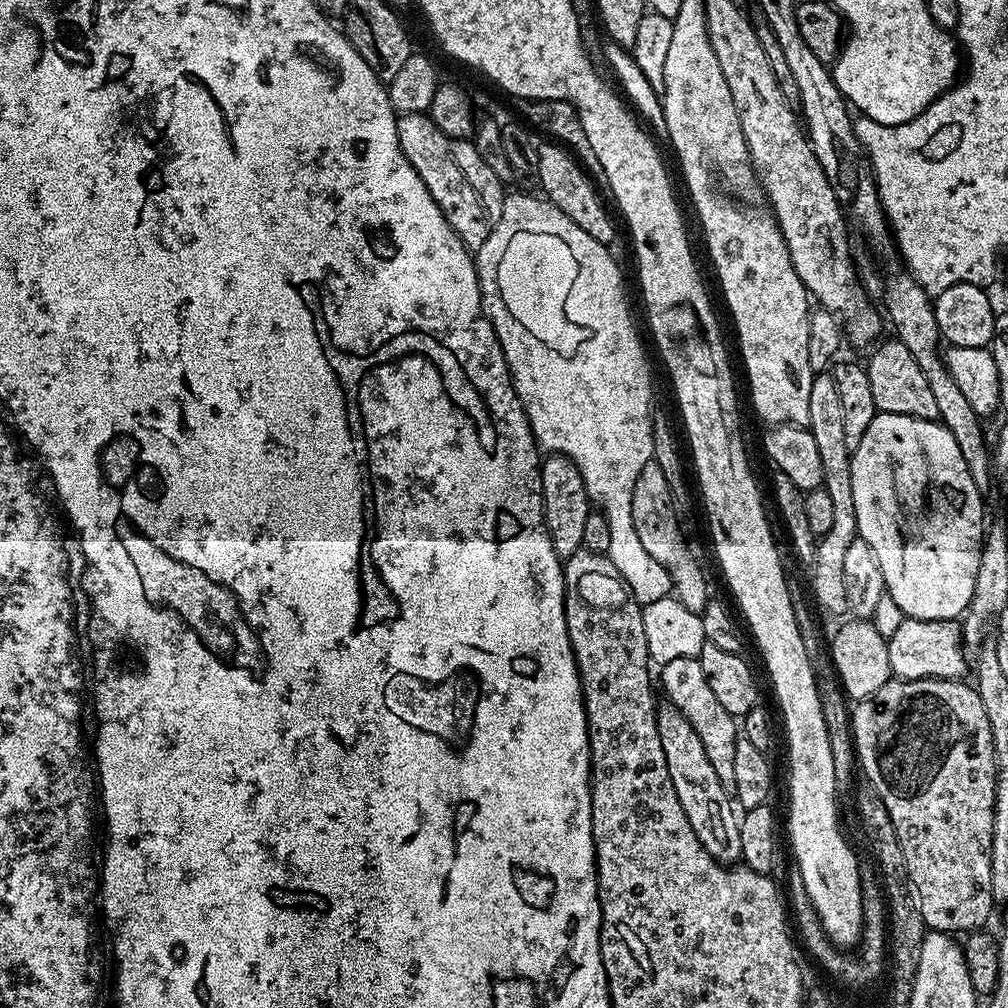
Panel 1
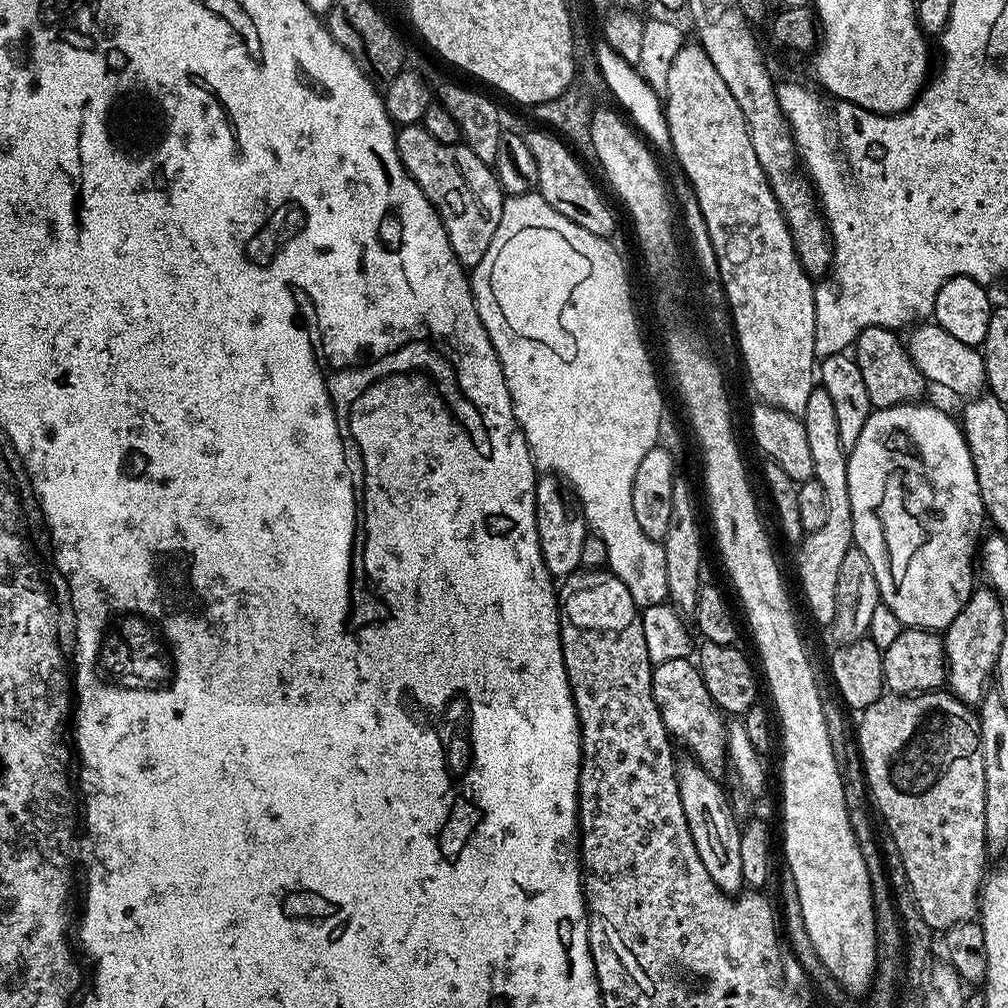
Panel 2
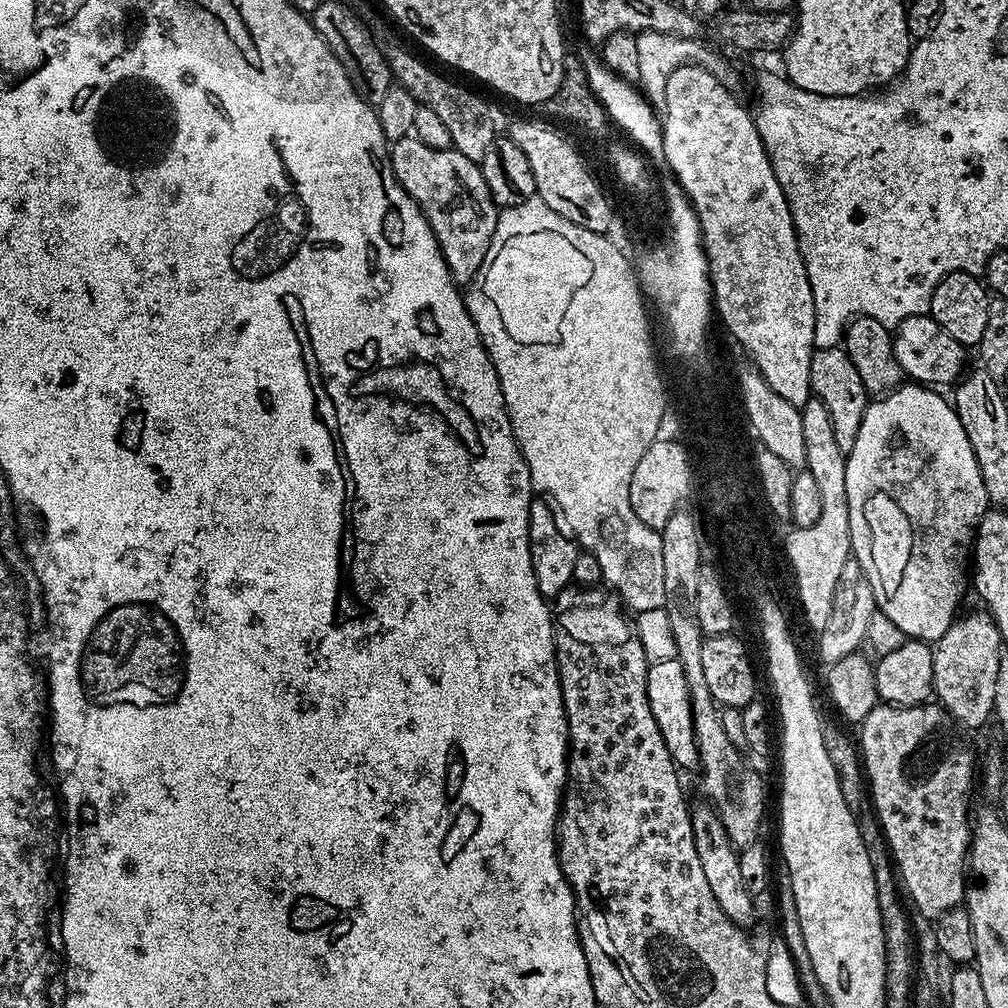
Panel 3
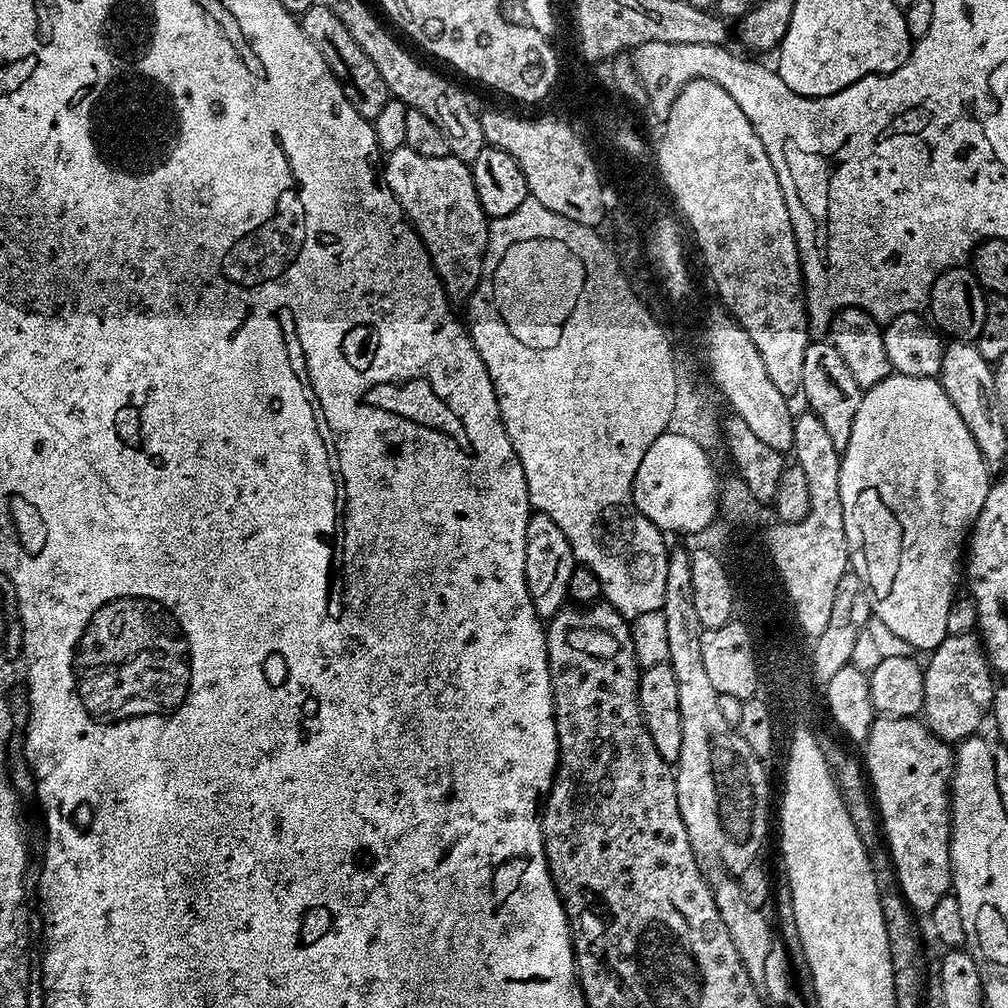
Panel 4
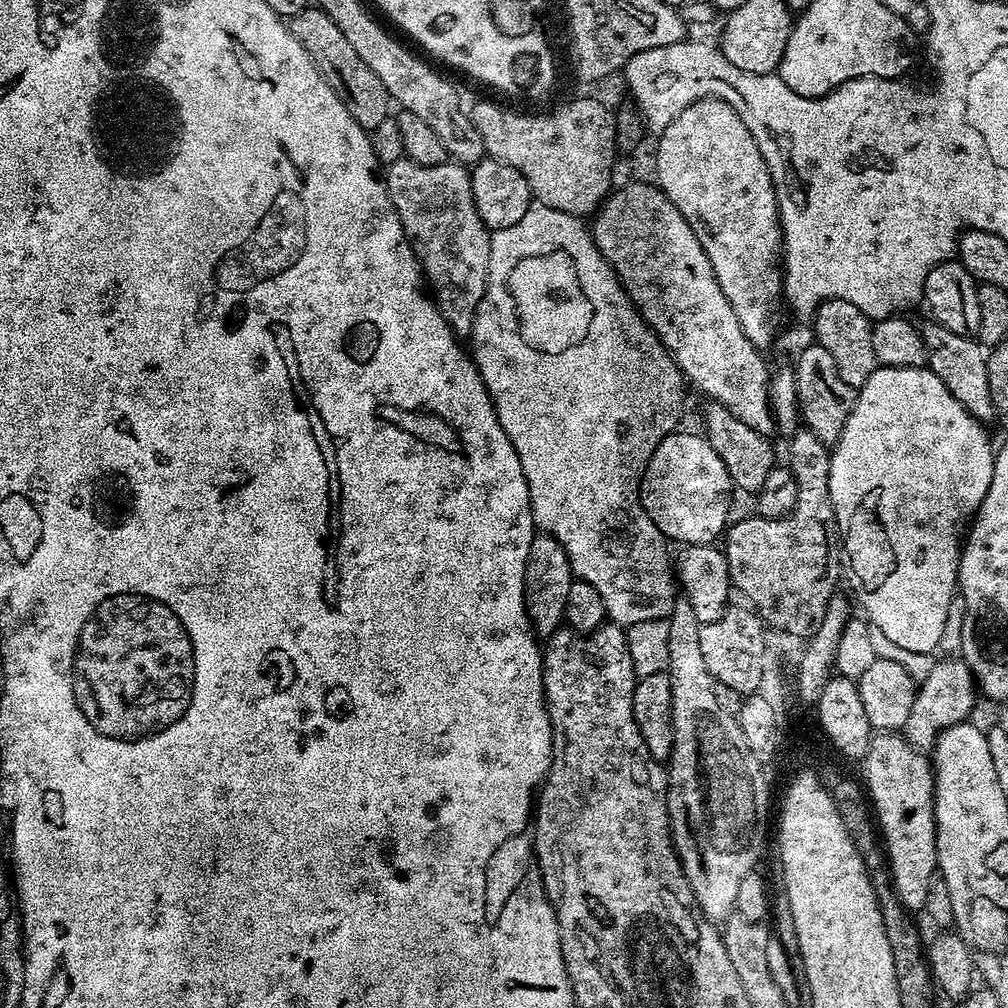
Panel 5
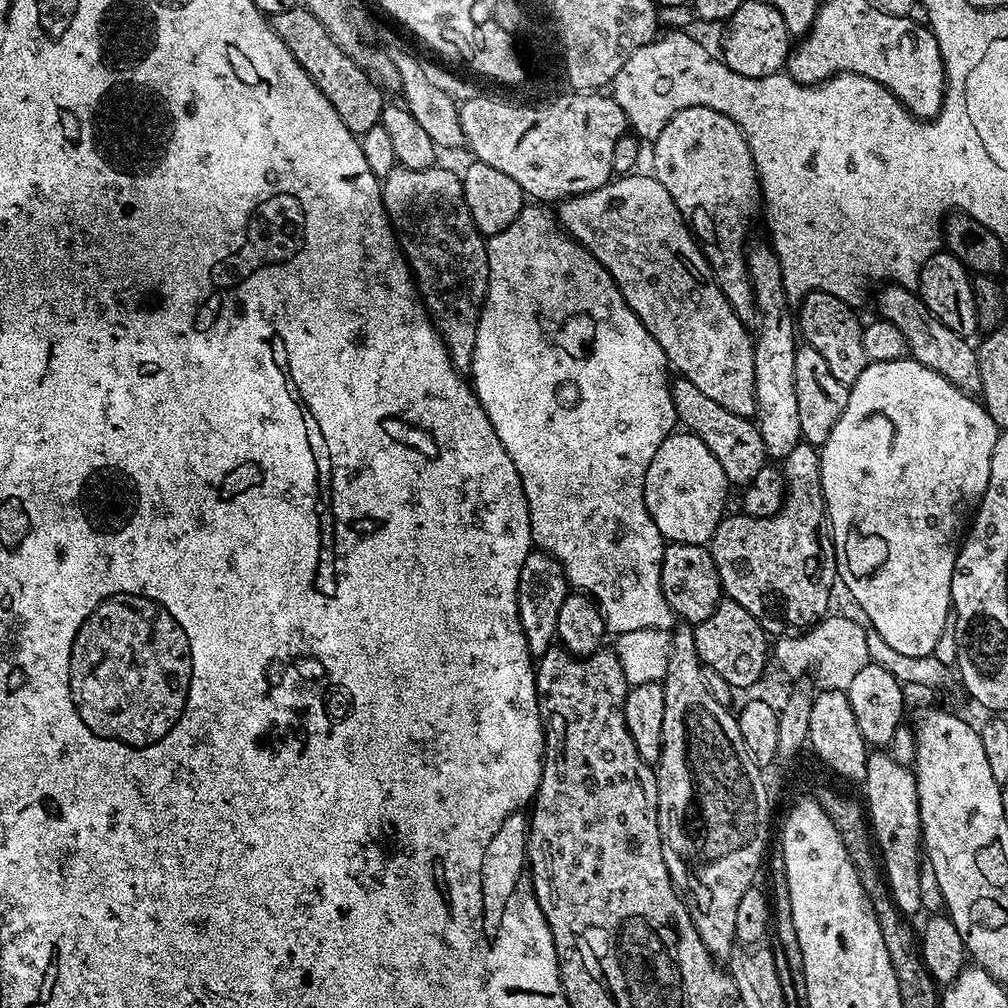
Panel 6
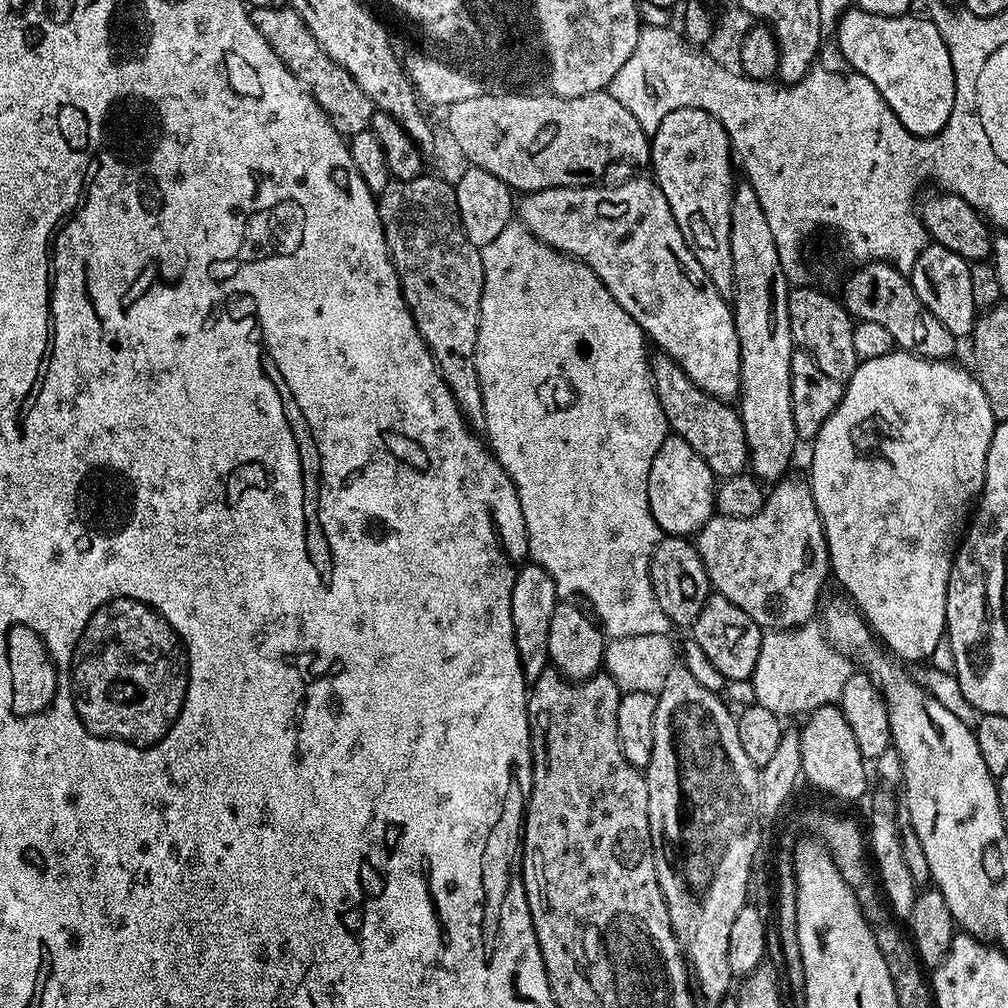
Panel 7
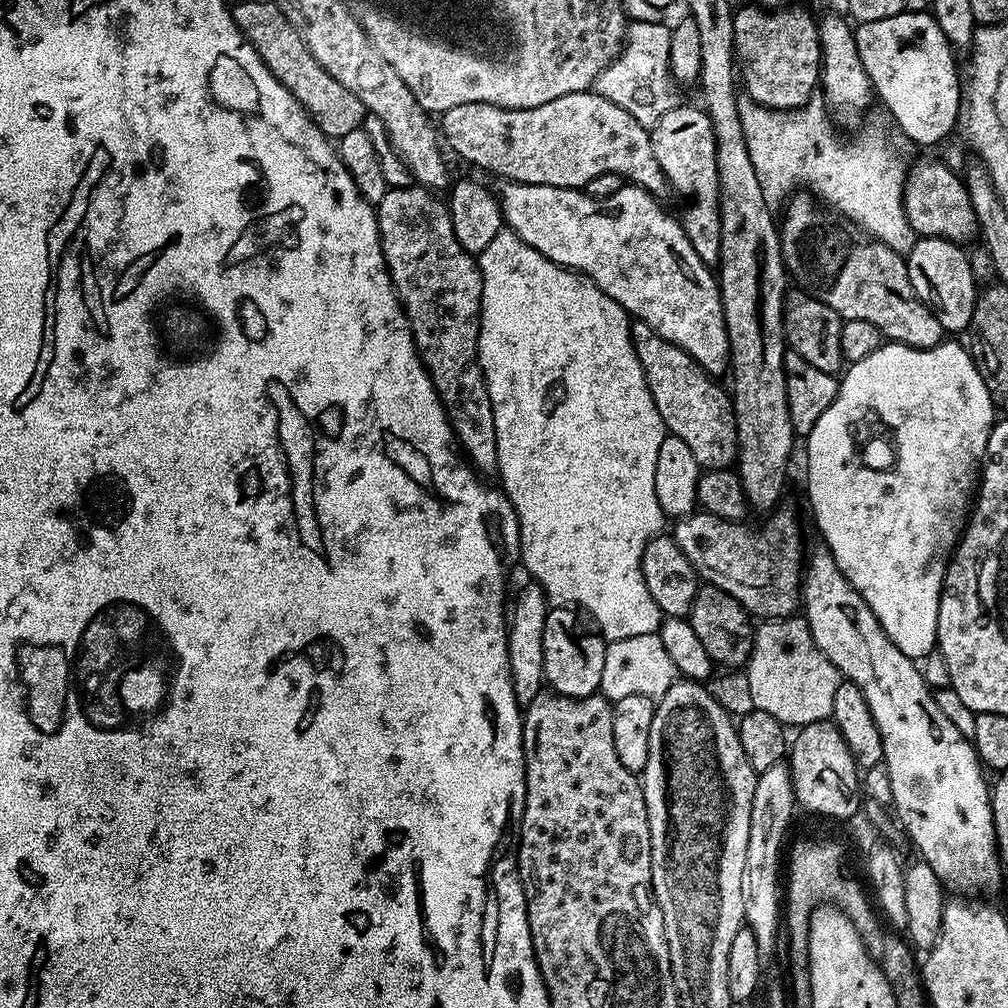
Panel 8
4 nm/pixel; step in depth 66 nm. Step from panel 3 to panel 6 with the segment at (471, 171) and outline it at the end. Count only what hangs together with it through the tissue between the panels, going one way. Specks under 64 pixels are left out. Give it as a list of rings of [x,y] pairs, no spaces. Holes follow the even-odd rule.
[[[398,166],[383,177],[380,193],[388,219],[398,237],[403,259],[408,261],[420,299],[432,317],[432,325],[438,335],[444,339],[453,366],[458,370],[471,369],[474,342],[478,338],[480,308],[488,289],[488,245],[485,237],[474,226],[474,218],[470,218],[470,206],[466,206],[464,197],[463,179],[443,166],[430,170],[406,170]]]

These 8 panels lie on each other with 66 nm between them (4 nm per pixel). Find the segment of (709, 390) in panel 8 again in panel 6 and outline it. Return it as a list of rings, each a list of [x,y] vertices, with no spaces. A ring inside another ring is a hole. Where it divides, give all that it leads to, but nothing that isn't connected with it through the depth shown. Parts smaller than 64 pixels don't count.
[[[673,379],[670,387],[677,421],[693,436],[702,438],[706,450],[710,450],[710,454],[718,458],[718,466],[722,466],[724,472],[730,473],[733,481],[745,479],[744,471],[748,464],[760,466],[765,463],[766,453],[760,430],[749,417],[734,414],[726,410],[726,406],[718,406],[714,398],[706,398],[706,394],[702,394],[702,390],[698,390],[698,386],[694,386],[694,382],[689,380]]]

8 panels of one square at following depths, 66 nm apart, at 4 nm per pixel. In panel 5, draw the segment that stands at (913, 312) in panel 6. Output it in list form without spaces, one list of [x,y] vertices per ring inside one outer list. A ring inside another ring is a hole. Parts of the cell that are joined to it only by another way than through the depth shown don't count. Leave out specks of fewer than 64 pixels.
[[[935,322],[919,325],[920,341],[924,344],[926,366],[958,398],[960,405],[976,420],[995,421],[996,411],[990,398],[990,378],[986,378],[986,352],[973,337],[954,334],[946,326]]]

